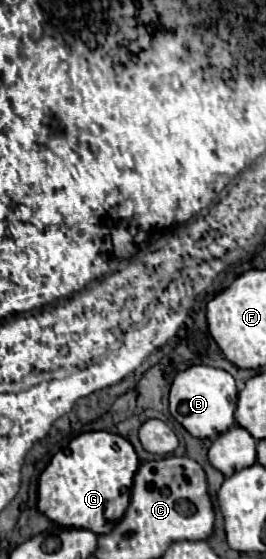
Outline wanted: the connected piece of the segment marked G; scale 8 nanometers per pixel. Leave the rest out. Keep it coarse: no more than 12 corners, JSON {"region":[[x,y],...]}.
{"region":[[88,431],[38,479],[38,511],[106,535],[140,461]]}

